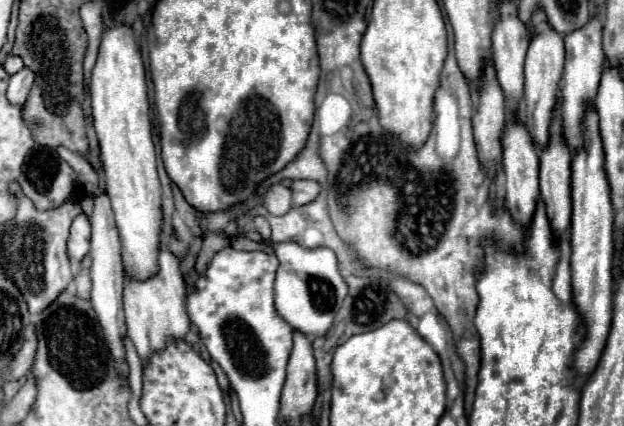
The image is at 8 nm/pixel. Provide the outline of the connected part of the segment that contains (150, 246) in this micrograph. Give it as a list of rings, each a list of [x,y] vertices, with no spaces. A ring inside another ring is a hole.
[[[128,25],[104,29],[98,61],[92,71],[90,93],[92,93],[94,129],[98,133],[100,159],[102,159],[104,175],[106,175],[106,193],[112,201],[112,211],[114,211],[114,219],[116,219],[116,227],[118,227],[118,235],[122,243],[124,271],[136,281],[146,281],[158,273],[158,253],[160,253],[160,235],[162,235],[162,187],[156,173],[150,105],[146,95],[146,71],[142,65],[140,49]]]

